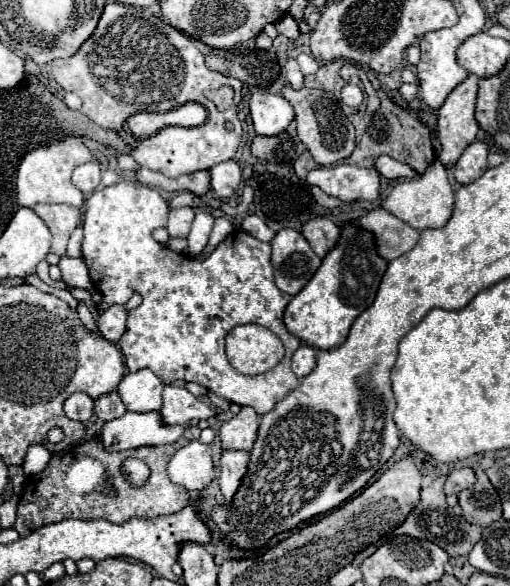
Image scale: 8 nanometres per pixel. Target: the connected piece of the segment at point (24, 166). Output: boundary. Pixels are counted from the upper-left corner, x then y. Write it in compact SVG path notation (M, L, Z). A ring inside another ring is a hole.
M63 138L59 142L53 142L51 146L39 146L25 154L25 158L19 164L17 170L17 202L19 206L33 208L39 202L47 204L71 204L81 206L85 196L73 186L71 174L79 164L85 164L91 160L91 154L81 138Z

